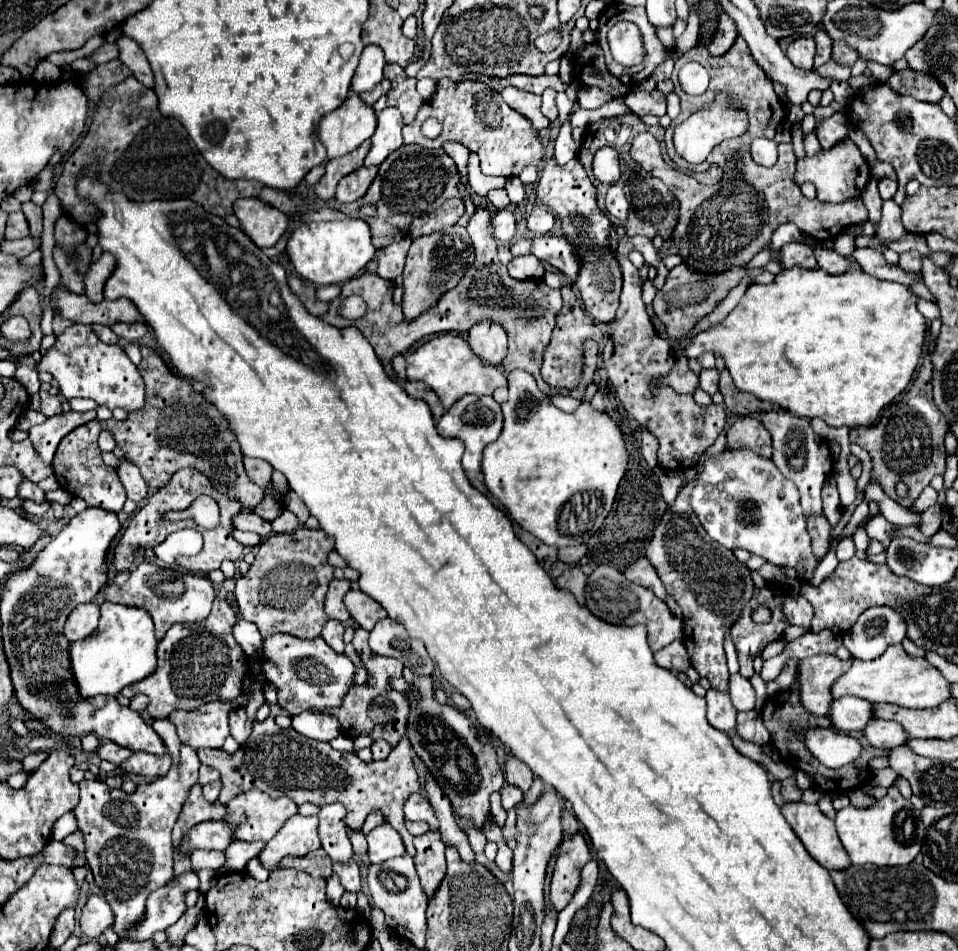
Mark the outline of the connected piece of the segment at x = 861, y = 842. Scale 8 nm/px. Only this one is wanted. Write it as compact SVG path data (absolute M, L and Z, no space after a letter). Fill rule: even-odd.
M895 786L889 788L887 796L877 800L869 808L847 806L837 812L835 818L837 834L853 864L875 864L875 866L905 866L915 860L923 844L921 812L905 800Z

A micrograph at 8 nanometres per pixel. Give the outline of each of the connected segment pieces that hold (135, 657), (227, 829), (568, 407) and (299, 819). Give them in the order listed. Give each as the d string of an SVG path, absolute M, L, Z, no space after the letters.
M103 602L101 622L95 634L71 644L71 668L81 696L119 696L125 686L151 676L157 670L157 644L159 640L155 636L153 618L147 610L115 602Z
M209 820L201 822L195 828L191 828L189 836L183 842L185 852L193 852L197 848L203 850L225 850L233 842L233 826L229 826L225 820Z
M551 394L551 402L553 402L557 408L565 410L565 412L573 412L573 410L581 404L579 400L575 400L575 398L571 398L571 396L563 396L563 394Z
M295 814L265 846L265 850L259 854L259 860L267 870L275 870L285 856L305 856L307 852L321 848L317 826L317 816Z

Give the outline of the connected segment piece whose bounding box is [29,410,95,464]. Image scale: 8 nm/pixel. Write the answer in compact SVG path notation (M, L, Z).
M69 410L65 414L47 418L47 422L43 422L39 426L33 426L29 430L29 440L33 442L33 448L39 454L39 458L45 464L51 464L59 442L71 430L75 430L77 426L83 426L91 420L95 420L95 410L91 410L91 412L73 412L73 410Z

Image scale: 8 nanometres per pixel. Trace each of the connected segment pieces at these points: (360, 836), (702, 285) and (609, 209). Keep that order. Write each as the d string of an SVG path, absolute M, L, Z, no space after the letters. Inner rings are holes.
M347 828L349 839L351 840L351 844L353 847L353 851L356 854L367 854L368 845L366 841L366 836L362 831L353 832L350 828Z
M681 264L681 266L675 266L669 276L667 276L667 282L665 286L657 292L655 300L653 300L653 310L657 314L657 318L665 324L665 330L667 330L667 336L675 338L677 346L681 348L681 338L703 318L707 316L711 310L715 310L715 306L727 298L729 290L739 286L745 278L747 278L747 286L755 284L755 276L759 276L761 272L765 272L763 268L753 268L749 270L747 264L743 266L733 266L731 270L723 272L723 274L713 274L713 276L705 276L705 274L699 274L695 272L693 268L689 268L687 264Z
M613 184L605 196L605 212L619 218L619 220L627 220L629 214L629 200L623 192L621 186Z

